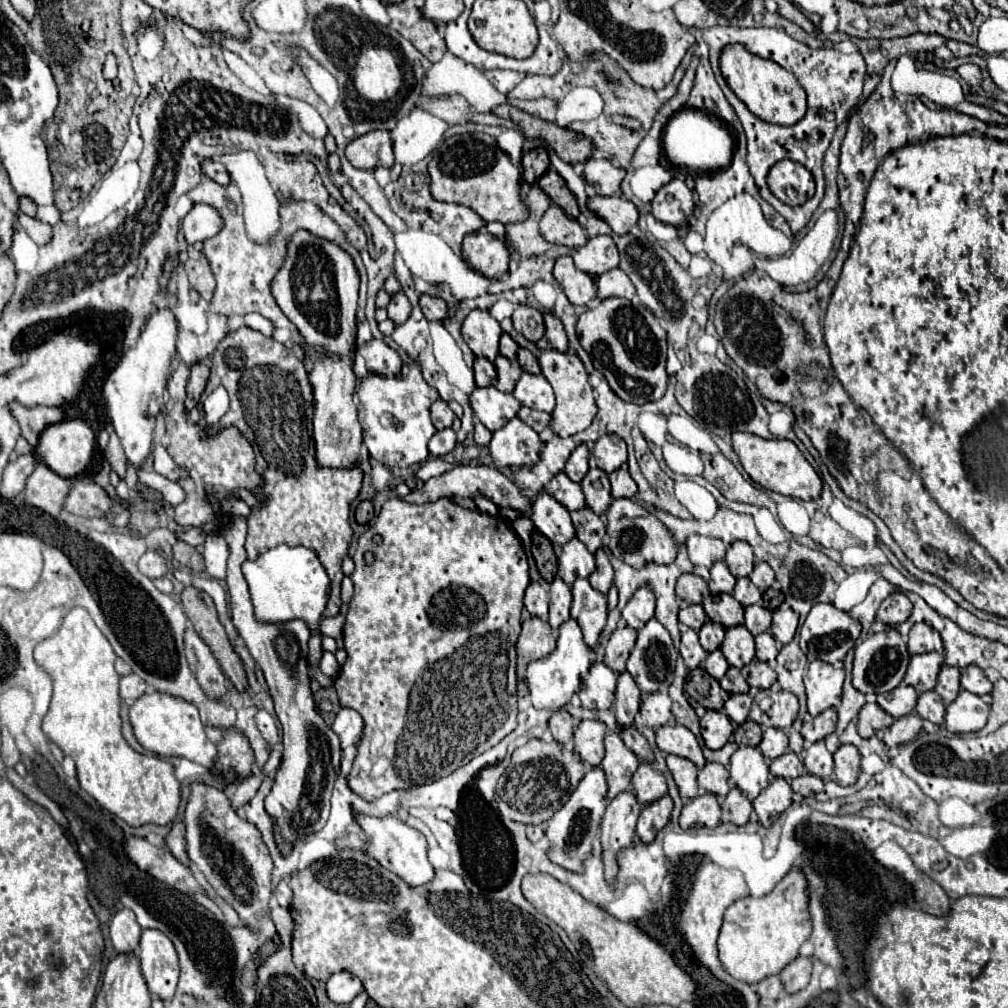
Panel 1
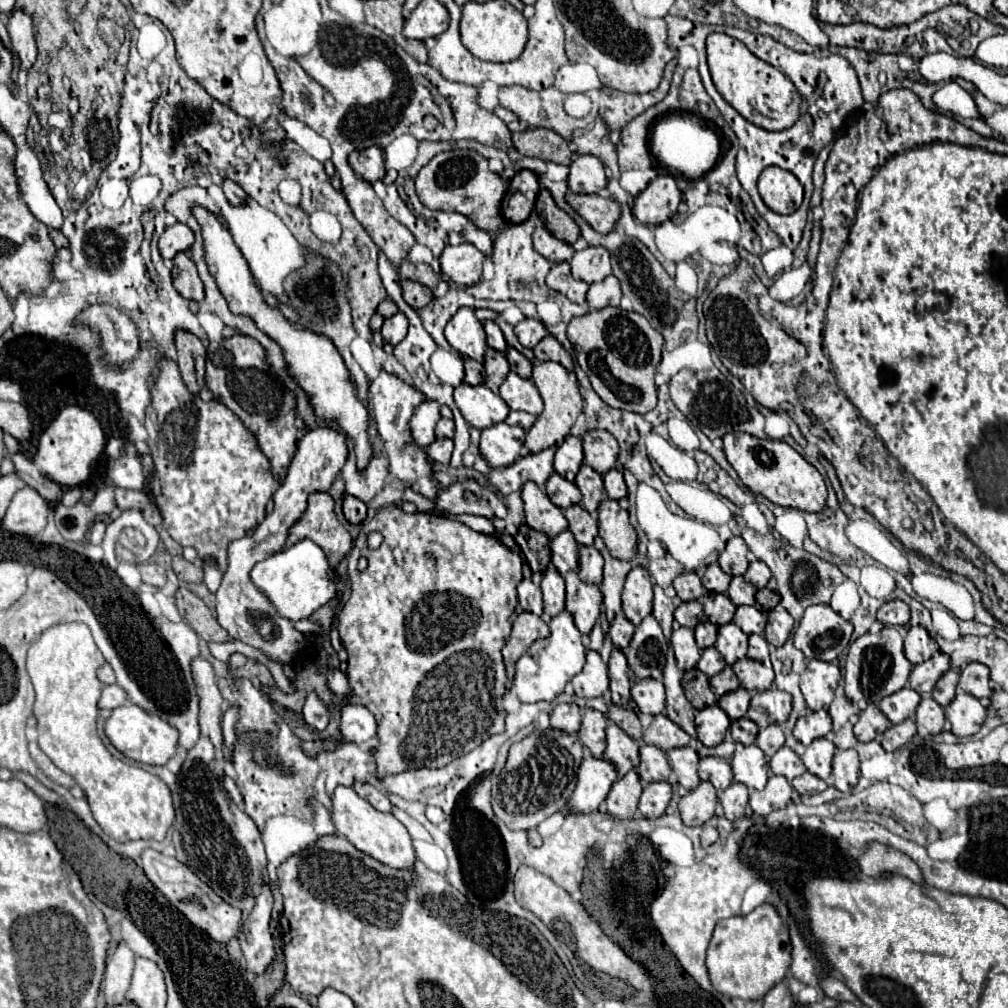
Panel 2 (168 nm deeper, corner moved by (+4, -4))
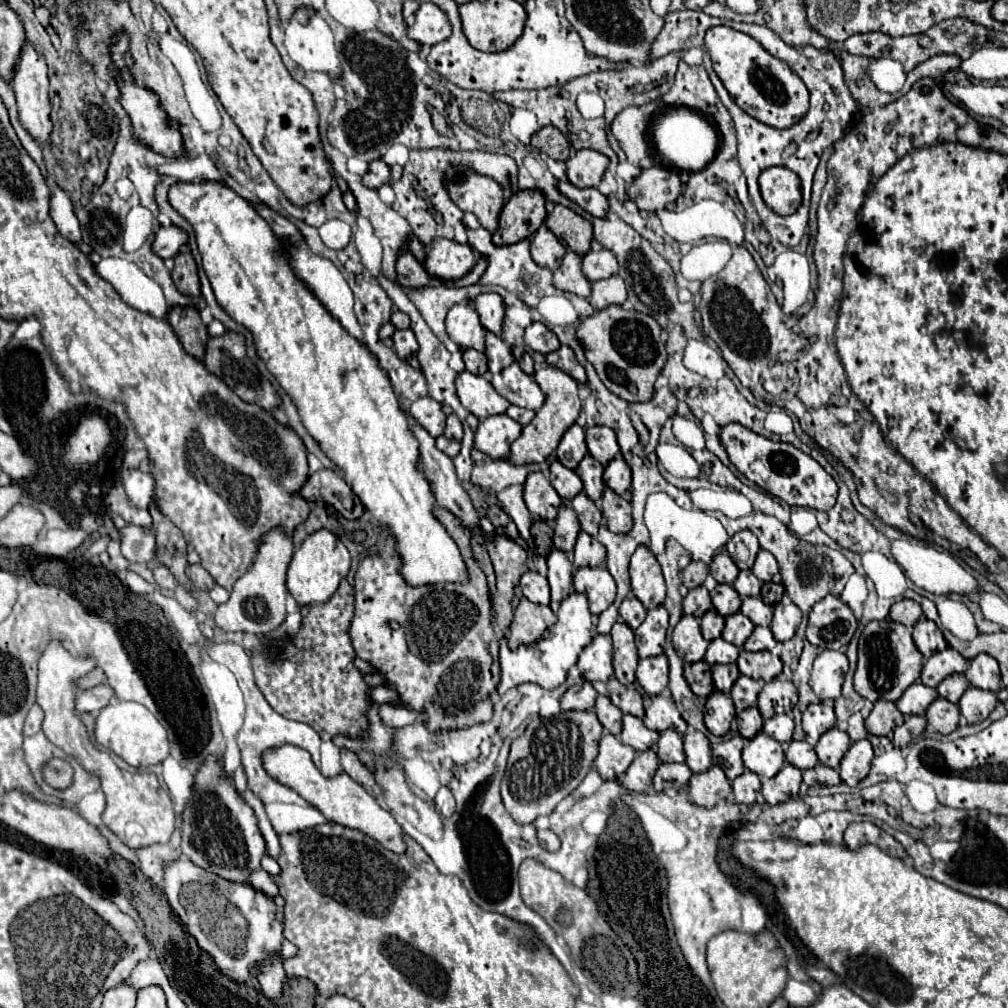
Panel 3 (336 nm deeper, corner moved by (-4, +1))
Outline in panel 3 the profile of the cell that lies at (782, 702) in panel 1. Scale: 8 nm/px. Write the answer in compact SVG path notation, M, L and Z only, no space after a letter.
M772 679L768 681L760 695L758 695L758 711L762 713L764 719L772 717L778 713L778 709L790 709L792 705L796 705L798 701L798 691L790 681L782 681L782 679Z

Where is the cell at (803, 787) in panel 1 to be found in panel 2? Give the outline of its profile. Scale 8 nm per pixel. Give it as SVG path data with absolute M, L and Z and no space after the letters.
M804 772L802 776L798 776L798 778L792 780L792 788L794 788L800 796L810 796L810 794L816 794L816 792L826 790L826 782L820 780L818 776L810 774L810 772Z

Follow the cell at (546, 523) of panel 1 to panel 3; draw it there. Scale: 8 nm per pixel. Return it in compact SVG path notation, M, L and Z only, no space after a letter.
M528 473L524 483L524 501L532 515L552 523L556 519L556 509L564 503L550 481L540 473Z

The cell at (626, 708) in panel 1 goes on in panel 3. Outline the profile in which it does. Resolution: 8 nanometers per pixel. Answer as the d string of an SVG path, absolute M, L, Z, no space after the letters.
M618 621L612 631L612 641L614 641L614 677L624 683L624 685L634 685L636 677L636 665L638 665L638 653L636 653L636 645L634 645L634 633L632 629Z

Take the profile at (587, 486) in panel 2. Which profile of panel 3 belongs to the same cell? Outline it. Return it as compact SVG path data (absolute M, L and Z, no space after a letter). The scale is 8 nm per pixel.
M584 455L584 459L576 467L576 473L584 483L584 493L592 501L600 503L600 497L602 497L602 491L604 491L604 481L602 481L604 467L602 467L602 463L598 463L592 455Z

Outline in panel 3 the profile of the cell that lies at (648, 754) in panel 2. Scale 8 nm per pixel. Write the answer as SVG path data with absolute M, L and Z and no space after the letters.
M666 729L660 733L658 757L662 763L682 763L684 761L682 735L676 729Z

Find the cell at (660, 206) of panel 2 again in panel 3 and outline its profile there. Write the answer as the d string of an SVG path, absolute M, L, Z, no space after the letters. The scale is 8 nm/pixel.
M654 165L640 171L640 175L628 187L628 197L642 211L658 211L664 209L666 203L676 201L680 189L682 183L676 171Z

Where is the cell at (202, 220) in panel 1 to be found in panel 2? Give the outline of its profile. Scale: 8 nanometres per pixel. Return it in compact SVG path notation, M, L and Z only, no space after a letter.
M176 222L174 226L166 228L164 234L160 236L160 254L164 258L172 258L178 252L186 252L190 246L194 244L194 232L190 230L190 226Z

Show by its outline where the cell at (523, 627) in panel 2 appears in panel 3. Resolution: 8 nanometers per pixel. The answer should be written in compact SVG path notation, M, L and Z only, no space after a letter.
M520 599L520 603L514 609L514 619L510 623L508 633L508 645L510 649L516 649L522 643L538 641L542 633L556 623L556 615L546 605L530 603L528 599Z

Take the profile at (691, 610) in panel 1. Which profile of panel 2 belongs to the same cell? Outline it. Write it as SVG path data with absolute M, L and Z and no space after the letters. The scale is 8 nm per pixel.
M682 602L680 608L676 608L674 618L680 626L684 628L694 628L698 622L702 622L704 612L702 612L702 604L700 602Z

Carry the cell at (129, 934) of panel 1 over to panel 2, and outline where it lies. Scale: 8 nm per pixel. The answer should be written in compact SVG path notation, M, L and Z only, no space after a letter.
M120 942L112 956L106 960L106 974L104 974L104 994L106 1004L120 1004L126 1000L126 992L130 986L134 968L134 952L126 946L126 942Z

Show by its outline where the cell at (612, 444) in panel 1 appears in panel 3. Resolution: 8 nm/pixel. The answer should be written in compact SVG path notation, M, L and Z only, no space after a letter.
M588 427L586 429L586 445L588 445L590 455L596 461L600 461L602 465L608 465L620 451L616 433L608 427Z

